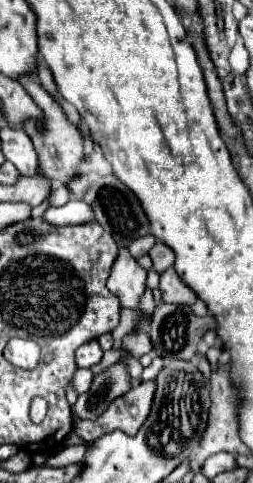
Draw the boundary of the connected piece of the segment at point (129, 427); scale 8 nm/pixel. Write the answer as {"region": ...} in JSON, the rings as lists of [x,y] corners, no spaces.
{"region":[[[142,381],[140,385],[132,387],[126,395],[112,401],[104,415],[100,415],[96,421],[78,421],[76,433],[84,441],[94,441],[116,429],[124,431],[126,435],[136,435],[136,431],[148,417],[152,405],[152,391],[154,381]]]}

